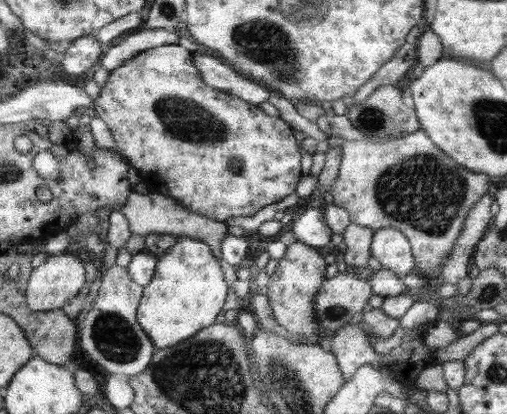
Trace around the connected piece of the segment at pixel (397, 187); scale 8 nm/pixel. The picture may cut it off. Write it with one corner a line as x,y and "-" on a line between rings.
419,129
412,134
407,134
403,137
393,138
393,139
383,139
382,141
358,141
358,140
340,140
341,149
341,162
340,169
338,172
338,177
335,179
333,186
327,190
333,196
334,204
344,208
350,216
350,222
353,224
359,224
359,226
366,226
371,230
379,230
381,228
391,227
400,230
408,238
410,242
410,247
412,248
412,253
414,256
415,271
422,272
422,274
427,275
427,277
436,276
439,272
439,268
442,262
448,257
453,246
456,245
457,239
460,237
461,229
464,225
464,220
467,218
469,210
471,207
487,192
490,192
489,177
486,174
477,174
475,172
469,172
465,170
463,166
455,164
447,154
443,154
431,140
429,136
422,130

